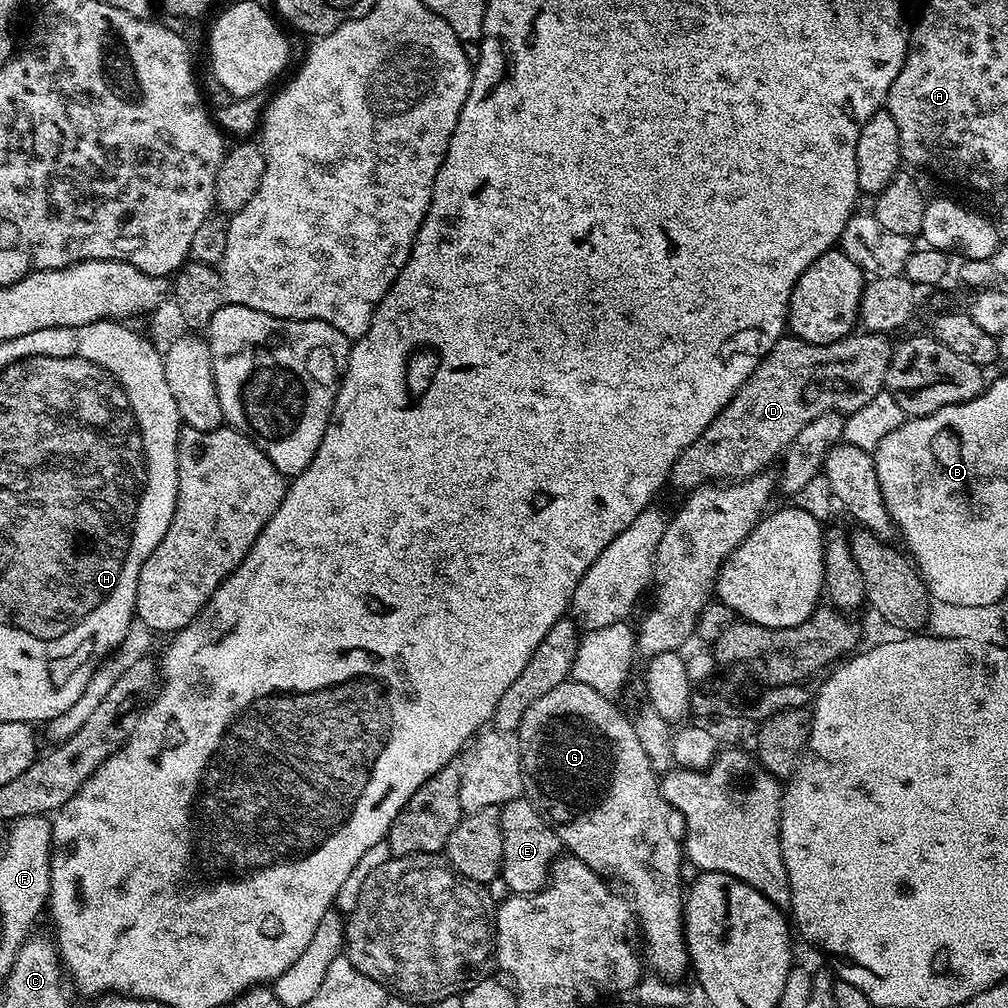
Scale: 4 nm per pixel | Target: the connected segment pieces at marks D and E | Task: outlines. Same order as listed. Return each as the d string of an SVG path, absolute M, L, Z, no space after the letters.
M879 332L861 333L861 336L849 334L829 344L806 344L791 334L785 335L760 359L732 401L674 462L671 487L691 490L705 482L739 482L765 471L768 463L776 455L777 459L808 425L810 413L800 407L804 404L804 391L815 380L828 380L834 391L845 391L840 400L849 404L849 409L866 406L885 387L894 344Z
M521 798L511 800L500 808L502 826L502 881L512 894L538 892L549 883L552 866L562 852L556 832L540 817L531 800Z

